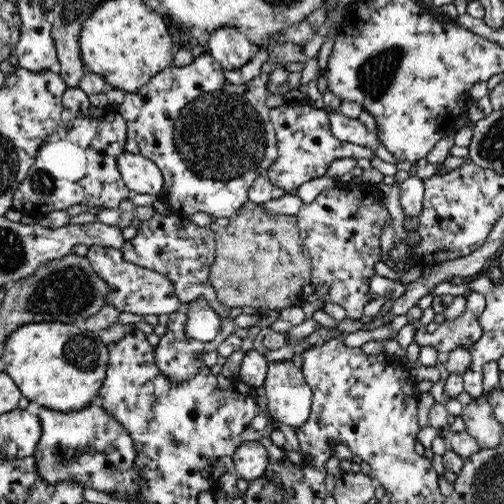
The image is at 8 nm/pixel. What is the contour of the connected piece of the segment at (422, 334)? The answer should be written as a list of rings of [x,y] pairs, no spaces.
[[[476,291],[465,294],[467,300],[464,313],[453,321],[440,323],[433,333],[425,331],[424,326],[418,326],[413,340],[419,346],[433,346],[441,355],[455,348],[464,349],[473,345],[482,334],[481,324],[476,320],[486,306],[483,294]]]

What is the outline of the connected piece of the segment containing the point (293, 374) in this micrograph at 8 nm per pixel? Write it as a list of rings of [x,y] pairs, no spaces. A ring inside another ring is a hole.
[[[290,361],[268,363],[264,388],[272,419],[295,430],[306,422],[311,411],[312,392],[305,382],[302,367]]]

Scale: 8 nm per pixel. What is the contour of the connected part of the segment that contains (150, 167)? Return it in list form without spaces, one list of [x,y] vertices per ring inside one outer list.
[[[124,152],[118,156],[117,162],[121,177],[130,190],[158,198],[163,187],[163,174],[152,160],[142,153]]]

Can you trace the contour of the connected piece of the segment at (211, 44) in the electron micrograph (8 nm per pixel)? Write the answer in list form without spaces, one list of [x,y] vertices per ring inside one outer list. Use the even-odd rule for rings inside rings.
[[[228,26],[211,32],[206,49],[225,70],[242,68],[252,60],[255,51],[246,35]]]

